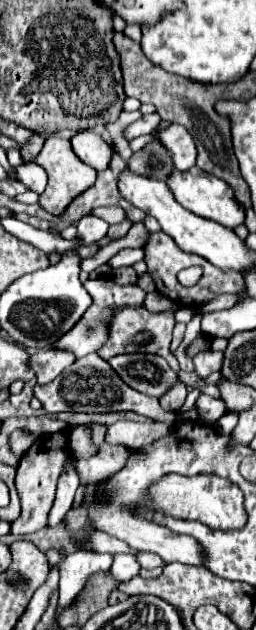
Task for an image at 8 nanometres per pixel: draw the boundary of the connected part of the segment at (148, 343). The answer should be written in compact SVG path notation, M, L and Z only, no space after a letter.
M144 305L142 307L120 307L114 309L112 319L110 319L110 329L108 329L108 341L96 351L102 359L110 359L120 353L154 353L160 355L172 365L172 369L178 373L178 361L170 351L170 339L172 339L172 329L174 329L174 311L160 311L152 313Z

